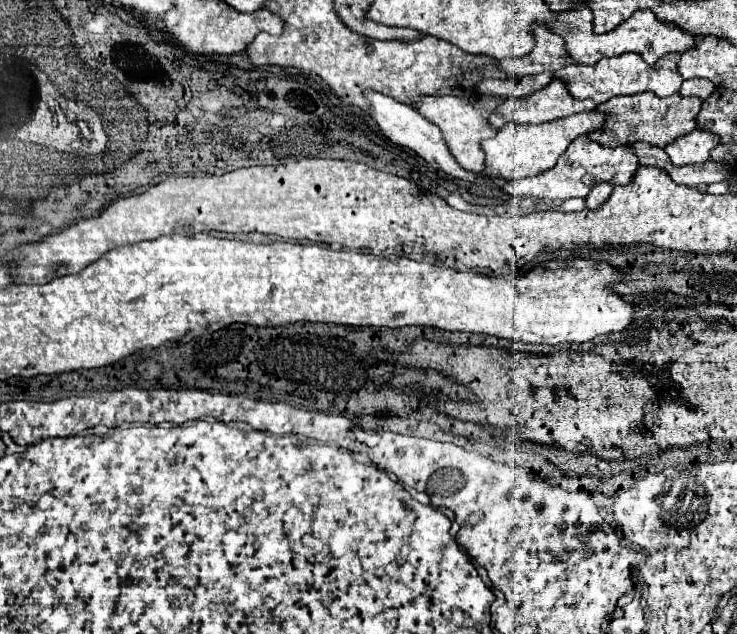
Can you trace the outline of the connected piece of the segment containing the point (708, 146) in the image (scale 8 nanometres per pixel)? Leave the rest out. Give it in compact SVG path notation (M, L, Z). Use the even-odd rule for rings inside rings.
M691 131L685 137L679 137L675 143L665 147L665 153L671 157L671 163L675 167L681 165L695 165L705 163L709 159L711 149L719 143L719 135L709 131Z

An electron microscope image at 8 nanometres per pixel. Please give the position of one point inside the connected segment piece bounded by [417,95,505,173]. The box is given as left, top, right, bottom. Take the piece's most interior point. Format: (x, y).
(464, 121)

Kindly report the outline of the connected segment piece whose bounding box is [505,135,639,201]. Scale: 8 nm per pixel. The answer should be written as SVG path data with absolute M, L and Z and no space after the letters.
M587 135L577 137L567 151L559 157L557 165L551 171L545 171L537 177L507 181L505 191L513 197L543 197L543 199L571 199L571 197L587 197L597 183L611 183L611 185L627 185L635 171L639 169L639 161L631 149L627 147L601 147L591 141Z

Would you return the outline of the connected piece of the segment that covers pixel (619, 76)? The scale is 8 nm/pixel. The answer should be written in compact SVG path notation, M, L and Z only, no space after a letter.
M625 53L625 55L617 55L617 57L609 57L603 59L595 65L567 65L561 71L555 73L555 77L565 79L567 89L573 97L577 99L593 99L597 105L609 101L615 95L635 95L635 93L643 93L643 91L653 91L659 97L667 97L679 91L683 79L677 73L677 61L679 61L679 53L667 53L663 55L655 65L647 65L639 55L635 53Z

